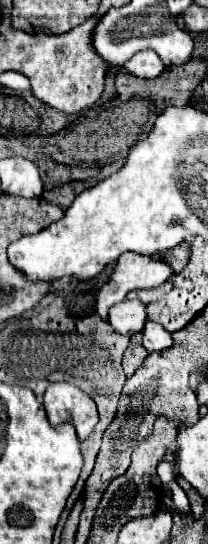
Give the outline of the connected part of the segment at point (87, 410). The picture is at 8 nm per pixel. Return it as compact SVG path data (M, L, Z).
M52 383L46 389L44 409L48 413L50 425L70 421L76 429L78 441L84 441L98 421L96 403L82 389L70 383Z

